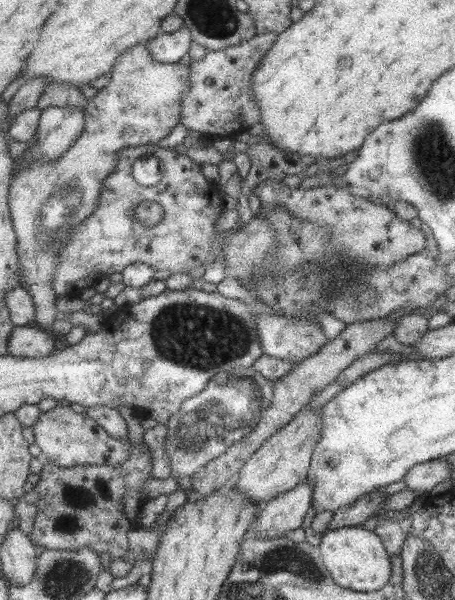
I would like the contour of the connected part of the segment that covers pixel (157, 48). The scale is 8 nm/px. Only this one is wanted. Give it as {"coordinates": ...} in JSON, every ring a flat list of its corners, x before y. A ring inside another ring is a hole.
{"coordinates":[[185,25,172,33,160,33,149,43,150,53,162,63,176,63,190,51,193,37]]}

